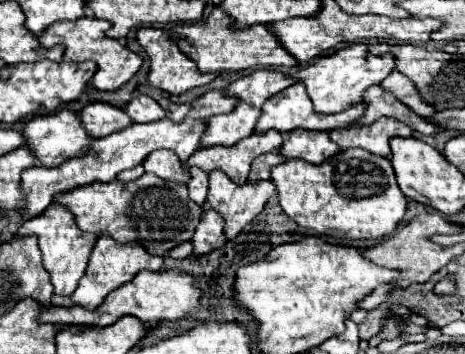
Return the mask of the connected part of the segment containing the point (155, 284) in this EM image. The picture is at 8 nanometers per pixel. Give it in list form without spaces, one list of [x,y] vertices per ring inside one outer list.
[[[142,271],[134,277],[134,281],[128,281],[126,285],[120,285],[120,289],[114,289],[114,293],[110,293],[96,311],[82,309],[80,305],[70,305],[70,307],[50,305],[42,309],[38,321],[52,325],[88,325],[88,327],[108,327],[114,321],[118,321],[122,315],[138,317],[144,323],[176,321],[182,319],[188,311],[192,311],[198,305],[198,299],[200,299],[200,289],[194,277],[178,271],[158,271],[158,273]]]

